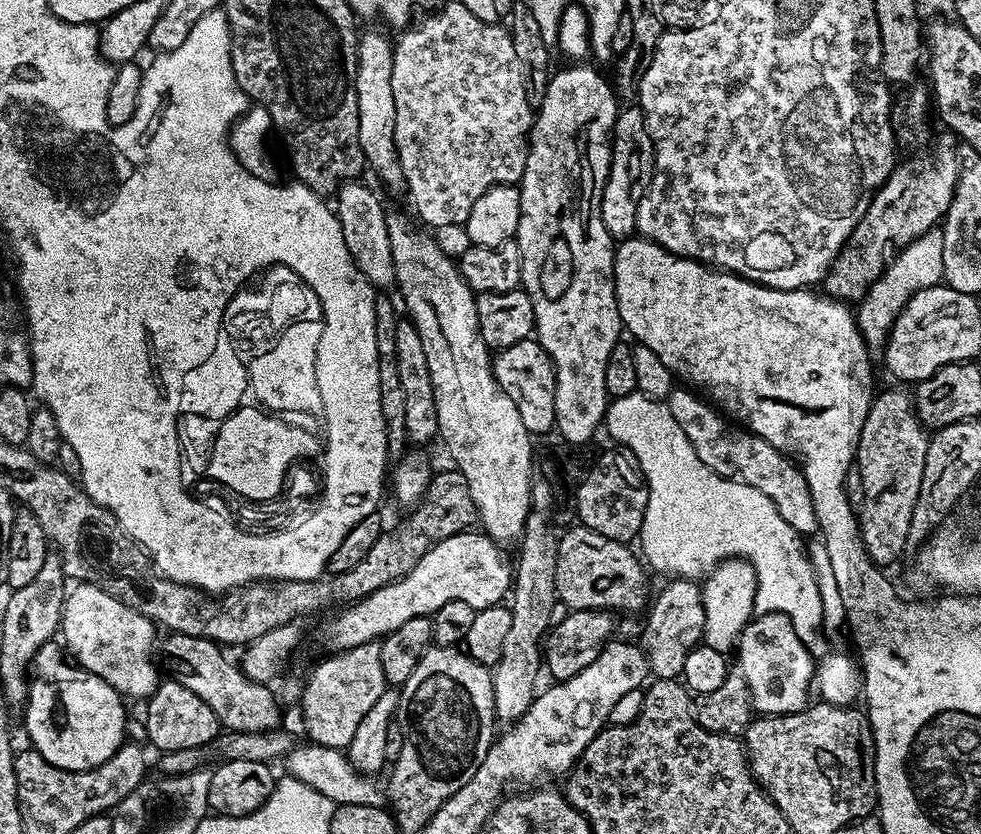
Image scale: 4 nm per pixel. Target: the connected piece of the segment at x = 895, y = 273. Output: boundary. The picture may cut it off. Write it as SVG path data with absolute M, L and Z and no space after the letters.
M933 230L922 234L911 244L906 245L895 260L885 268L884 273L873 282L870 290L859 301L854 315L856 325L864 336L864 343L869 349L880 350L888 342L888 331L894 326L894 322L900 316L909 298L914 292L921 292L924 288L937 287L944 279L944 267L942 266L942 238L943 231Z

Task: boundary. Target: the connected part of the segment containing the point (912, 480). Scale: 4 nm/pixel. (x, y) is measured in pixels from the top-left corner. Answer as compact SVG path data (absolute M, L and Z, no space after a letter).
M884 392L875 397L866 414L855 463L862 482L862 506L858 509L862 542L875 564L888 566L906 552L906 534L914 502L918 502L918 486L922 486L922 466L926 462L929 433L916 417L911 395Z

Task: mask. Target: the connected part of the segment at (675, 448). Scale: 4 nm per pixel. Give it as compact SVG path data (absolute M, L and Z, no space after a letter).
M637 391L613 399L608 405L608 411L604 413L603 427L606 432L608 428L609 438L616 443L613 445L631 452L648 484L646 518L638 537L639 551L647 567L651 571L653 568L656 572L665 572L668 578L704 578L723 560L747 560L754 566L756 575L756 612L781 612L790 617L794 632L813 658L829 655L830 644L825 637L822 622L822 598L818 594L818 582L810 566L808 549L800 533L794 530L794 526L790 526L790 522L786 522L786 518L782 518L782 514L778 514L778 506L774 506L774 502L770 502L762 490L754 490L754 486L746 486L737 480L727 480L714 474L714 470L710 470L710 466L706 466L706 462L694 454L690 438L682 434L682 426L674 422L674 414L670 414L663 400L643 396Z

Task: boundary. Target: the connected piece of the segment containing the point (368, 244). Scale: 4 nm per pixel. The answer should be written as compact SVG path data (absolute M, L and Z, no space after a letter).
M349 182L340 185L334 193L334 211L342 226L342 238L346 238L346 250L350 250L350 258L354 266L363 274L368 283L376 290L391 289L396 283L394 274L394 258L390 254L390 236L386 211L380 200L361 182Z

